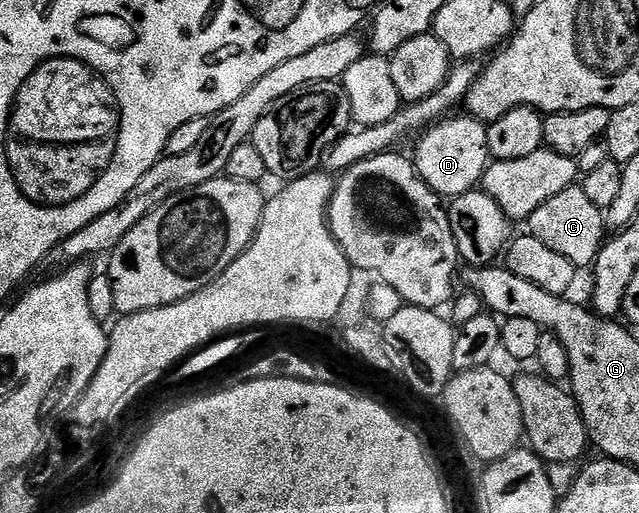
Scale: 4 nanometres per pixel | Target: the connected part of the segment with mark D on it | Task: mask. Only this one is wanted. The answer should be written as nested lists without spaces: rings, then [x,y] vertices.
[[[445,117],[427,127],[419,135],[414,161],[422,180],[441,199],[451,200],[477,189],[484,181],[484,173],[490,161],[488,153],[488,126],[477,118]]]

